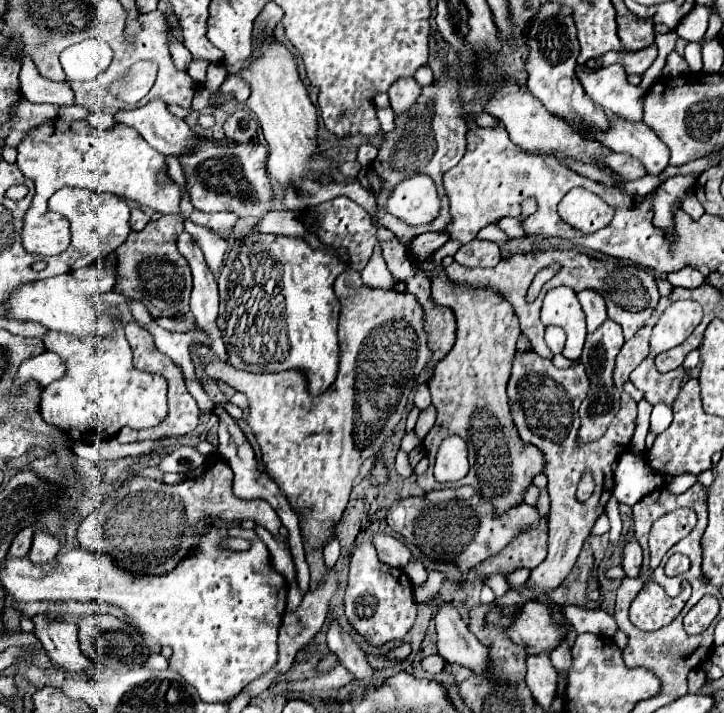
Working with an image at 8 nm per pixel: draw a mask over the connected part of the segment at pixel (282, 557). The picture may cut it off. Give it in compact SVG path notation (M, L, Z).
M254 527L254 531L256 531L256 535L266 543L266 547L270 549L270 555L272 555L272 565L274 565L274 569L278 571L278 573L282 573L284 577L286 577L286 581L288 583L292 583L292 581L296 581L296 567L294 567L294 557L292 557L292 553L290 553L290 549L288 549L288 545L286 543L282 543L282 541L278 541L270 531L266 531L266 529L262 529L262 527Z

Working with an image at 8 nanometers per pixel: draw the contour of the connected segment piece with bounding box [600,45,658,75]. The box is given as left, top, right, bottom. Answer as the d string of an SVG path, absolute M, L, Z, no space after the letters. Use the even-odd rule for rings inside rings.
M650 45L646 49L640 49L636 53L628 53L628 51L608 51L606 55L600 57L600 67L608 67L612 63L618 63L626 69L626 73L646 73L650 69L650 65L654 63L658 55L658 49L656 45Z

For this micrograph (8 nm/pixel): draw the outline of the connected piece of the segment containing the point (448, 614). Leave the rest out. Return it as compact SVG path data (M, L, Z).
M430 597L424 601L428 607L436 607L434 623L438 633L438 651L440 655L458 665L468 665L474 673L480 673L480 669L488 669L492 661L488 661L488 651L476 637L472 637L472 631L462 621L458 609L452 601L438 601L436 597Z

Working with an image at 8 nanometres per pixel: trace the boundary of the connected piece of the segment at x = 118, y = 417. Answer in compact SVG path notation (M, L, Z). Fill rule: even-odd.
M124 327L116 329L112 337L74 337L66 333L56 333L48 331L44 337L44 345L48 351L54 351L62 357L66 365L64 377L60 381L54 381L48 385L42 393L42 405L40 413L42 419L48 425L54 425L62 429L72 441L76 443L100 443L100 441L110 441L118 435L122 427L132 427L132 429L150 429L160 425L166 415L168 415L168 383L160 373L148 373L138 367L134 367L132 361L132 347L124 337Z

